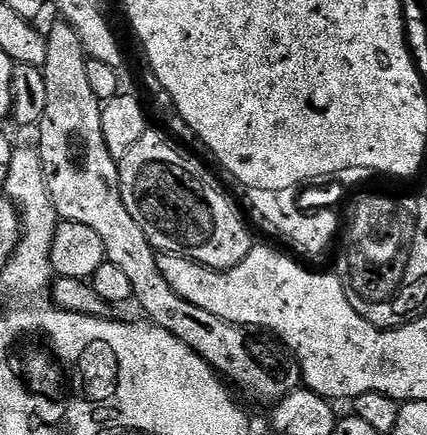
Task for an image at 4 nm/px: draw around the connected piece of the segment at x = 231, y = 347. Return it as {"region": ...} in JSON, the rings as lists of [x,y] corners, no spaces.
{"region":[[[57,21],[53,28],[48,28],[45,36],[47,41],[47,61],[44,65],[45,80],[47,81],[47,109],[43,109],[43,117],[39,124],[41,131],[41,164],[47,181],[49,196],[53,208],[57,210],[58,220],[66,223],[87,225],[103,241],[103,249],[107,262],[117,266],[131,281],[133,299],[141,306],[146,320],[154,323],[159,329],[167,329],[171,337],[179,337],[183,345],[190,347],[195,354],[203,357],[213,366],[213,370],[228,381],[238,392],[250,395],[257,403],[276,405],[296,389],[302,386],[301,367],[292,354],[284,350],[272,351],[269,347],[257,343],[257,339],[250,328],[223,321],[223,317],[215,317],[215,313],[207,313],[207,309],[199,309],[199,305],[191,305],[191,301],[183,301],[179,293],[167,285],[163,273],[159,273],[158,252],[153,250],[151,241],[147,241],[147,233],[135,225],[135,217],[127,213],[127,205],[123,205],[121,192],[121,168],[118,160],[111,157],[107,149],[107,141],[103,141],[103,121],[101,120],[102,100],[95,97],[91,84],[87,81],[87,56],[83,41],[79,41],[79,33],[71,29],[71,25],[64,21]]]}

